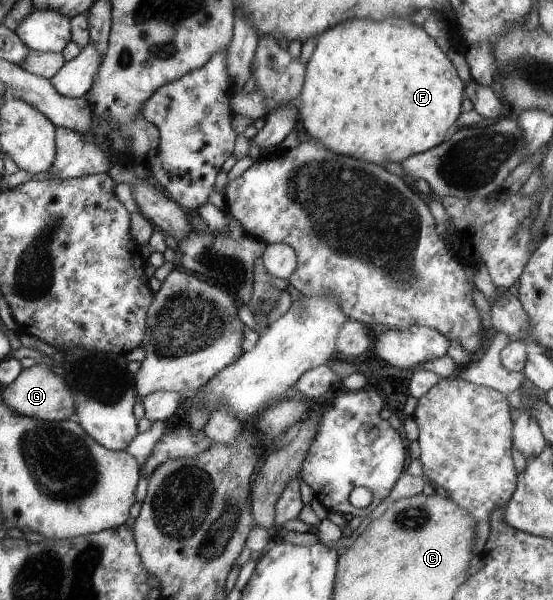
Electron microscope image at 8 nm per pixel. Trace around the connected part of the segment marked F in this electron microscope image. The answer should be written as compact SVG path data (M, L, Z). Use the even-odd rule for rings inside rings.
M387 17L382 21L369 21L369 19L349 19L343 25L335 25L335 29L329 29L327 33L318 36L319 43L306 64L306 77L301 93L299 93L298 107L299 118L303 118L303 126L308 137L323 141L325 147L329 147L335 153L349 155L355 159L371 161L377 165L385 163L399 163L406 161L411 155L427 152L431 147L435 148L441 141L447 138L447 129L457 121L461 113L461 101L463 101L463 81L459 79L453 63L447 59L447 55L439 49L439 45L425 33L425 29L413 25L411 20L399 19L399 17Z

